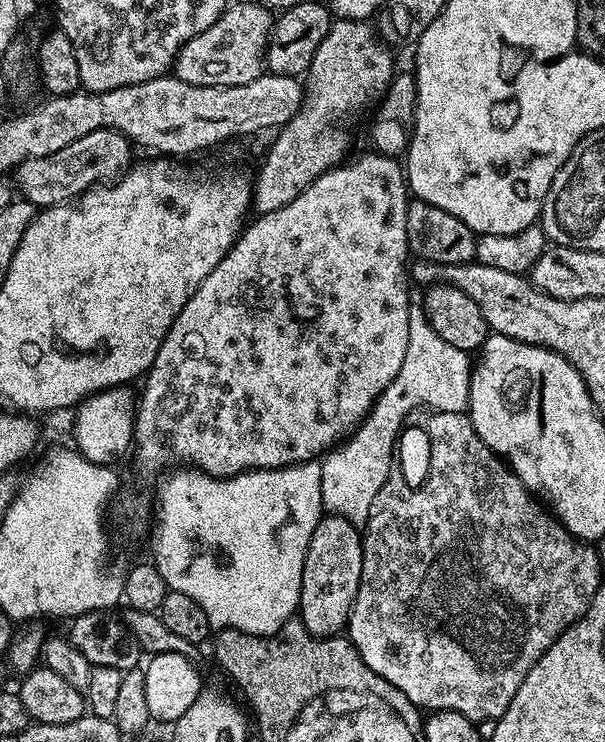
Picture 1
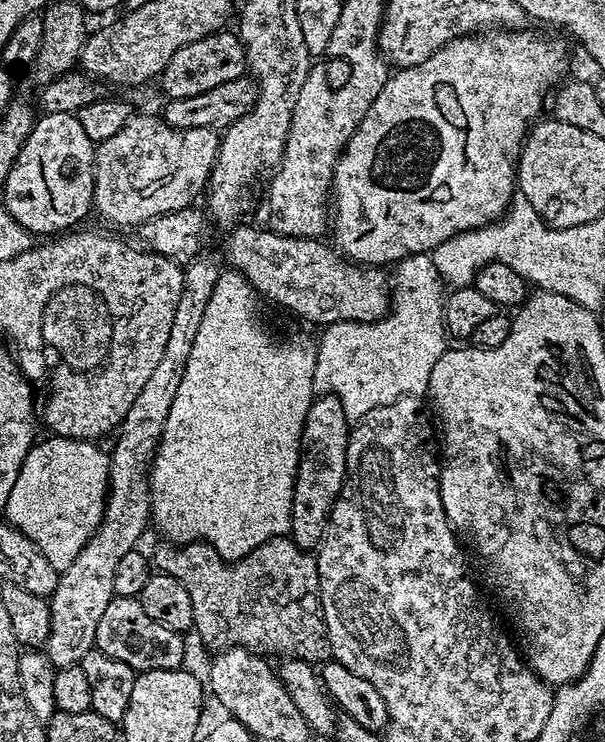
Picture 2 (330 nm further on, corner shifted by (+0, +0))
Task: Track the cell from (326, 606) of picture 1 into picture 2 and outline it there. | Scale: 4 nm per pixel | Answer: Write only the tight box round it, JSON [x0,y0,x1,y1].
[290,395,350,549]

